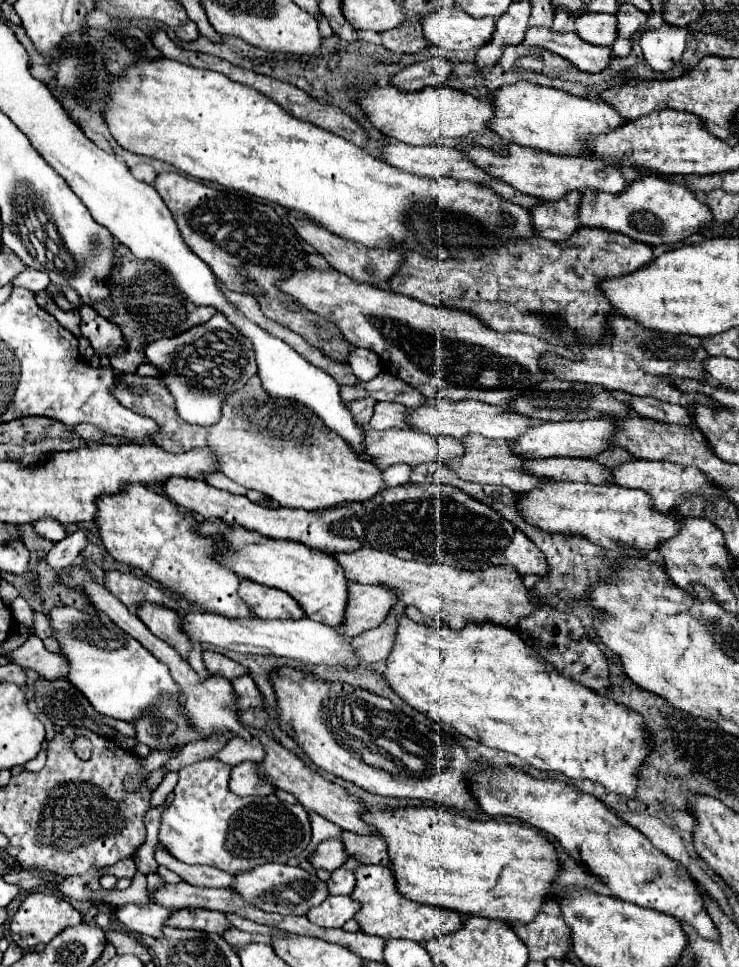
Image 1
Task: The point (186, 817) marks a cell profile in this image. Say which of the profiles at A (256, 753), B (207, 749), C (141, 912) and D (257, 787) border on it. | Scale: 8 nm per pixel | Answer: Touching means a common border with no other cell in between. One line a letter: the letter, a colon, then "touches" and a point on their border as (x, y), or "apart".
A: touches (221, 762)
B: touches (195, 762)
C: apart
D: touches (243, 795)

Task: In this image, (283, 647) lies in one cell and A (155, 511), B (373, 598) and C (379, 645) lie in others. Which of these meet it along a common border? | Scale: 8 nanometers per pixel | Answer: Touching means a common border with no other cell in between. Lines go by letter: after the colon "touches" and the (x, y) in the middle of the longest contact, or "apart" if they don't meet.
A: touches (225, 616)
B: touches (342, 635)
C: touches (354, 653)

